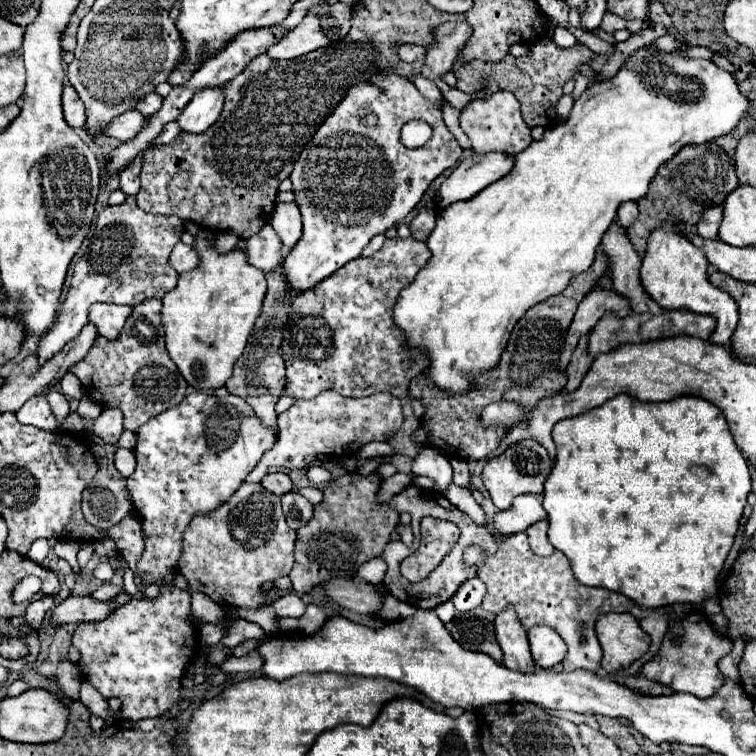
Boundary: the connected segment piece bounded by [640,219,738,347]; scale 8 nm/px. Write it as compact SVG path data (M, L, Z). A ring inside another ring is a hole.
M666 219L660 227L656 227L648 237L648 247L644 253L640 279L650 297L664 309L690 309L694 313L704 313L716 317L716 331L712 333L710 341L722 347L730 345L730 337L734 333L734 321L738 321L738 307L736 301L726 295L724 289L714 287L708 281L708 259L702 255L692 241L676 229L674 219Z

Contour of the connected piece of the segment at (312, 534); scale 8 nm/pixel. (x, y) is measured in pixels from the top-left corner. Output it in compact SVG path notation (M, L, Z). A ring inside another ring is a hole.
M346 473L324 489L324 499L314 507L314 517L310 523L306 523L306 527L298 529L294 569L290 573L294 591L308 593L328 577L346 577L346 571L356 569L356 561L360 565L368 559L380 557L384 545L390 541L390 533L398 525L398 513L390 511L386 503L382 505L376 501L378 487L380 477L376 473L366 477L358 473ZM348 511L350 519L346 519Z

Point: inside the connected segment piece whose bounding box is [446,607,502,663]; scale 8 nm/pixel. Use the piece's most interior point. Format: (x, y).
(474, 629)

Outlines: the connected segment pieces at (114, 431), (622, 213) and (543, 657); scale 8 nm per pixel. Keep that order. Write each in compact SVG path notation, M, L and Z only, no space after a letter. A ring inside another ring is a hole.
M104 409L100 417L94 421L94 435L104 439L106 443L118 443L122 433L122 411L118 409Z
M628 201L620 205L617 211L617 221L627 229L639 215L639 209L636 202Z
M544 625L532 627L528 631L528 643L530 643L530 653L532 653L534 663L544 669L558 665L566 655L564 639Z

